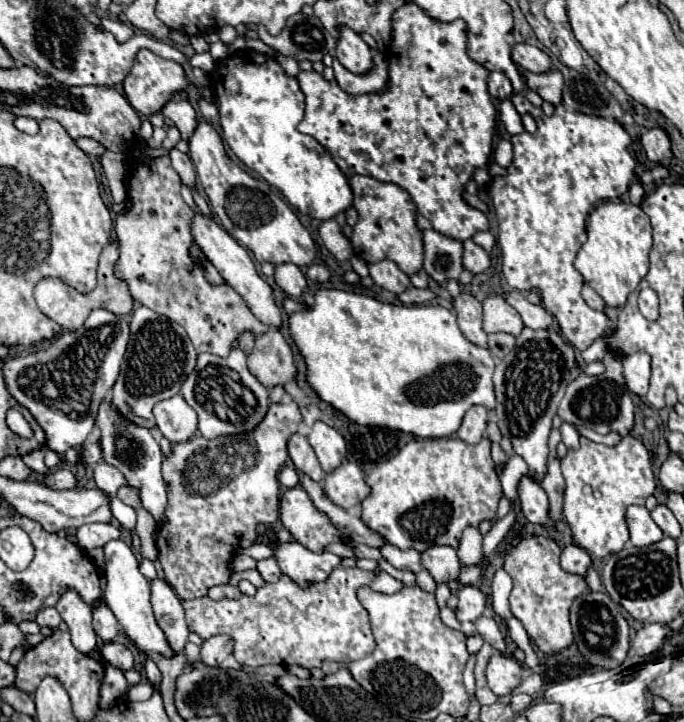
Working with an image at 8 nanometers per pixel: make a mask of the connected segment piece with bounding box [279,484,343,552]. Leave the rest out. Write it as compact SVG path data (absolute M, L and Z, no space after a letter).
M299 484L281 496L279 512L283 526L297 538L297 542L313 552L323 552L327 544L343 540L341 532L313 506L307 492Z

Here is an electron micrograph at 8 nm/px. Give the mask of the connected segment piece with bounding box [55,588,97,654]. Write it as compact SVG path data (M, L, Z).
M67 588L63 592L55 608L69 626L73 646L83 654L89 654L91 650L95 650L97 634L93 632L93 626L91 626L93 608L87 602L83 602L83 598L73 588Z

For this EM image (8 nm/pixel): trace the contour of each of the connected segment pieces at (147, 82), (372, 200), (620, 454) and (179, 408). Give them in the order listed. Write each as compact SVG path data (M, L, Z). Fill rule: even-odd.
M139 50L137 52L137 58L135 58L135 64L133 64L133 70L131 74L125 78L123 82L123 90L125 90L125 96L129 100L129 104L143 116L151 116L155 112L159 112L175 92L181 92L189 86L189 80L183 72L183 68L177 64L177 62L169 62L161 56L157 56L155 52L151 50Z
M355 174L349 178L353 190L353 208L359 212L359 220L353 226L351 246L355 254L367 264L381 262L385 258L399 264L399 268L411 276L421 270L423 264L423 232L417 228L417 208L407 190L391 182L379 182L371 176Z
M625 436L617 446L609 448L605 444L591 442L581 438L579 450L569 450L565 458L561 458L561 472L565 478L565 502L563 502L563 516L571 528L573 542L587 550L593 556L605 558L613 552L619 552L625 542L629 540L629 530L625 524L625 510L631 504L645 504L647 496L655 492L655 478L651 470L651 454L645 444L635 436Z
M181 394L157 402L153 414L159 432L169 442L185 442L197 432L197 414Z

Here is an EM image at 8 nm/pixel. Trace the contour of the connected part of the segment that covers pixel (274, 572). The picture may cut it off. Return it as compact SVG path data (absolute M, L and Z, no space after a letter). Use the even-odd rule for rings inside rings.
M275 558L259 560L259 562L257 562L257 570L259 570L259 574L261 574L261 578L263 578L265 582L277 582L279 576L281 576L281 570L279 570Z

